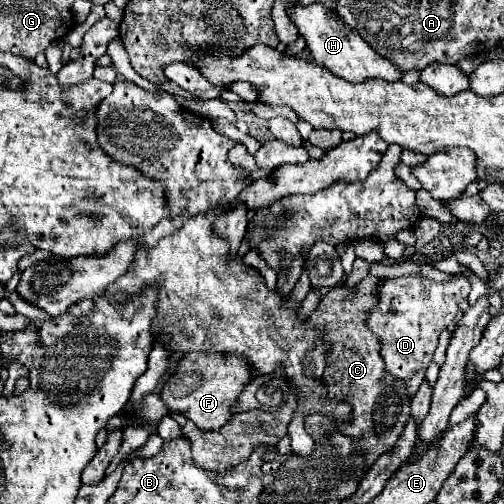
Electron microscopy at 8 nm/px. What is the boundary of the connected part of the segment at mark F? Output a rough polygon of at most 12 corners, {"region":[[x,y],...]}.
{"region":[[183,355],[159,397],[221,429],[253,377],[239,355]]}

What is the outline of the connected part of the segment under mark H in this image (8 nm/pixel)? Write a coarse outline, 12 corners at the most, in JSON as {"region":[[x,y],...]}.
{"region":[[323,3],[289,9],[315,63],[359,83],[401,79]]}

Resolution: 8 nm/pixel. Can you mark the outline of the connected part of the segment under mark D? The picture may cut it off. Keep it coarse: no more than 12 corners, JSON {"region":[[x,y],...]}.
{"region":[[385,279],[367,317],[385,369],[423,383],[471,283]]}

